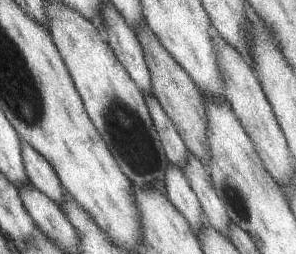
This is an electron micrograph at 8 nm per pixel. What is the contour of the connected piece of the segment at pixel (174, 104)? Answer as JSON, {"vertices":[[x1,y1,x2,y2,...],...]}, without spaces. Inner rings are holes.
{"vertices":[[144,23,137,31,137,40,142,46,147,68,149,69,152,89,151,93,165,114,171,119,171,122,181,138,184,140,187,151,193,153,201,159,205,165,208,161,207,153,207,115,203,106,203,95,195,86,194,80,186,73,186,70,167,52,167,49,161,45,153,31]]}

